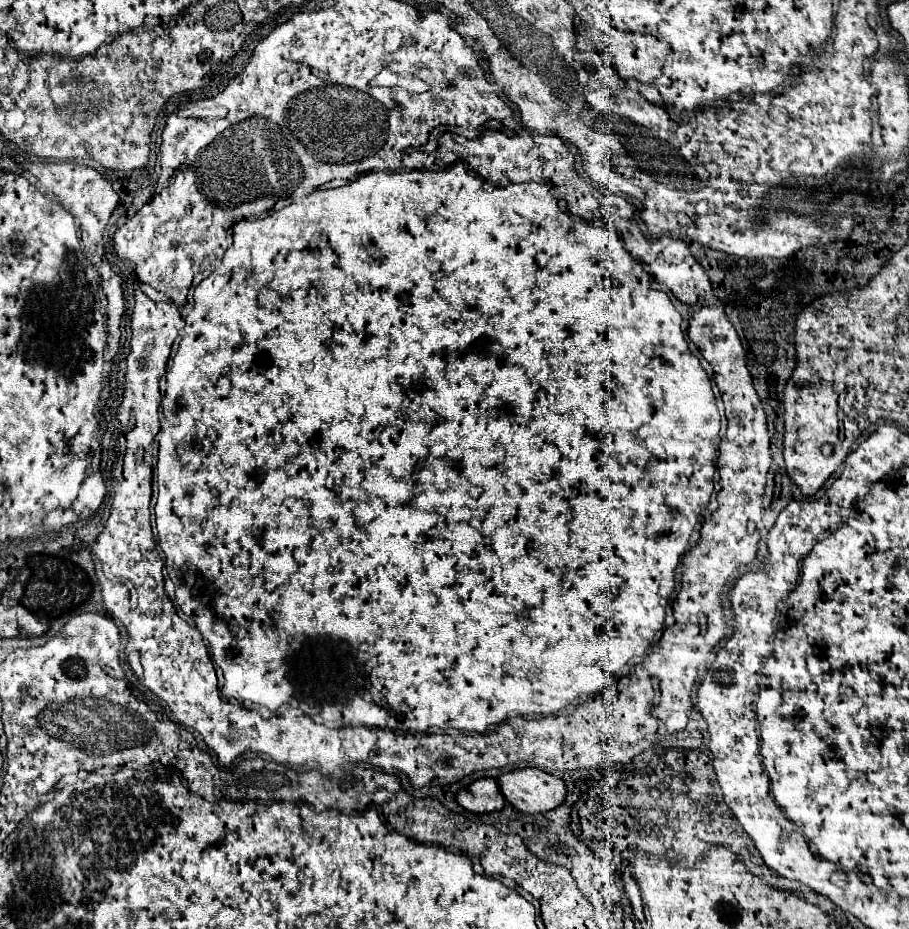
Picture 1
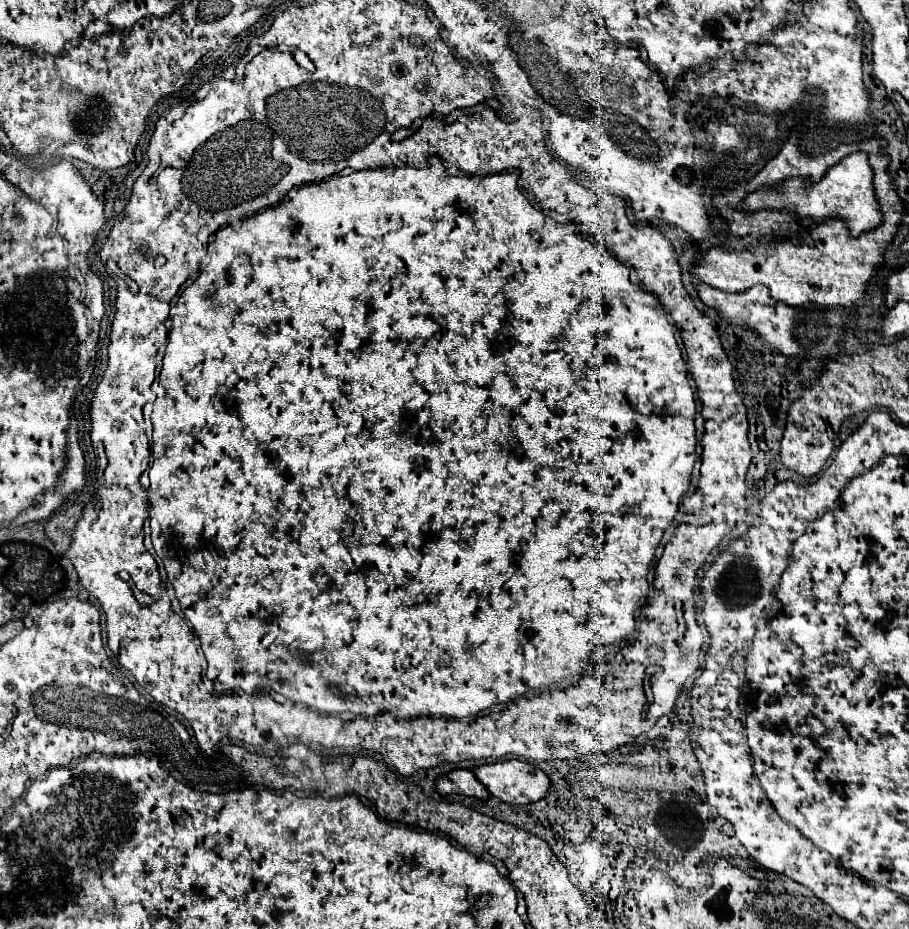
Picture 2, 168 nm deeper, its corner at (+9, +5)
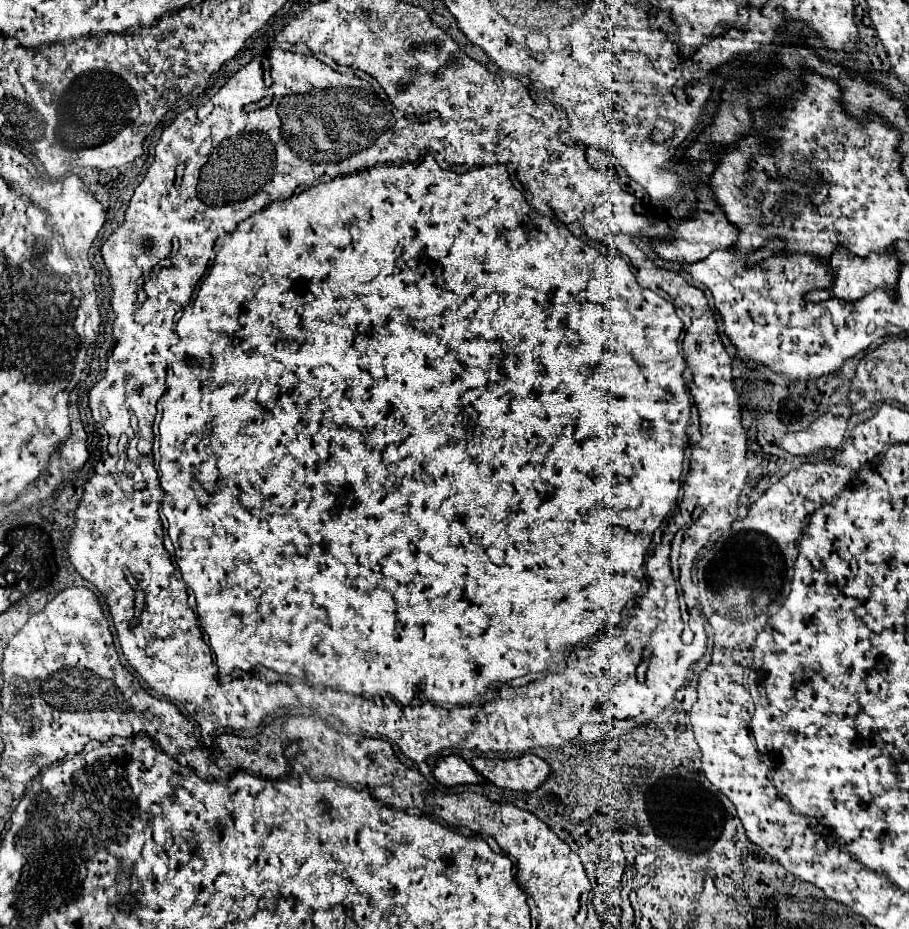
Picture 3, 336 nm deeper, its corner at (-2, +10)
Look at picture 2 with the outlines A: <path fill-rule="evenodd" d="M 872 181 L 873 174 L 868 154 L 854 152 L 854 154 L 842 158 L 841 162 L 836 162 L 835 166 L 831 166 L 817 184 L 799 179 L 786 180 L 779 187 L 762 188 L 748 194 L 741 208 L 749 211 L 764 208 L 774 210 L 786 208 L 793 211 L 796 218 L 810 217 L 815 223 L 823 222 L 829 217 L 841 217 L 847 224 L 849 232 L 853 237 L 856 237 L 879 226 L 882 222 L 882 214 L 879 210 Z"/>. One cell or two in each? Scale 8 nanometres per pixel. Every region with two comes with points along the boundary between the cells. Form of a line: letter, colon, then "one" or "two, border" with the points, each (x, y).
A: one

